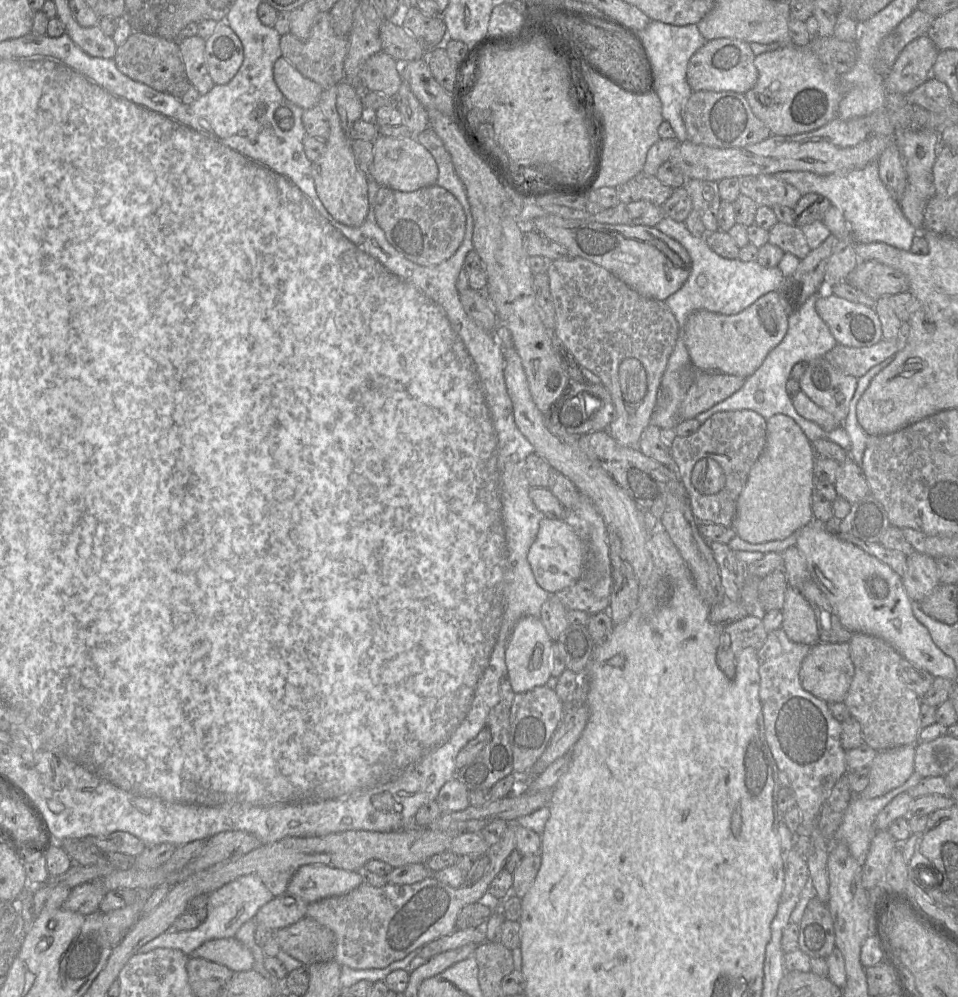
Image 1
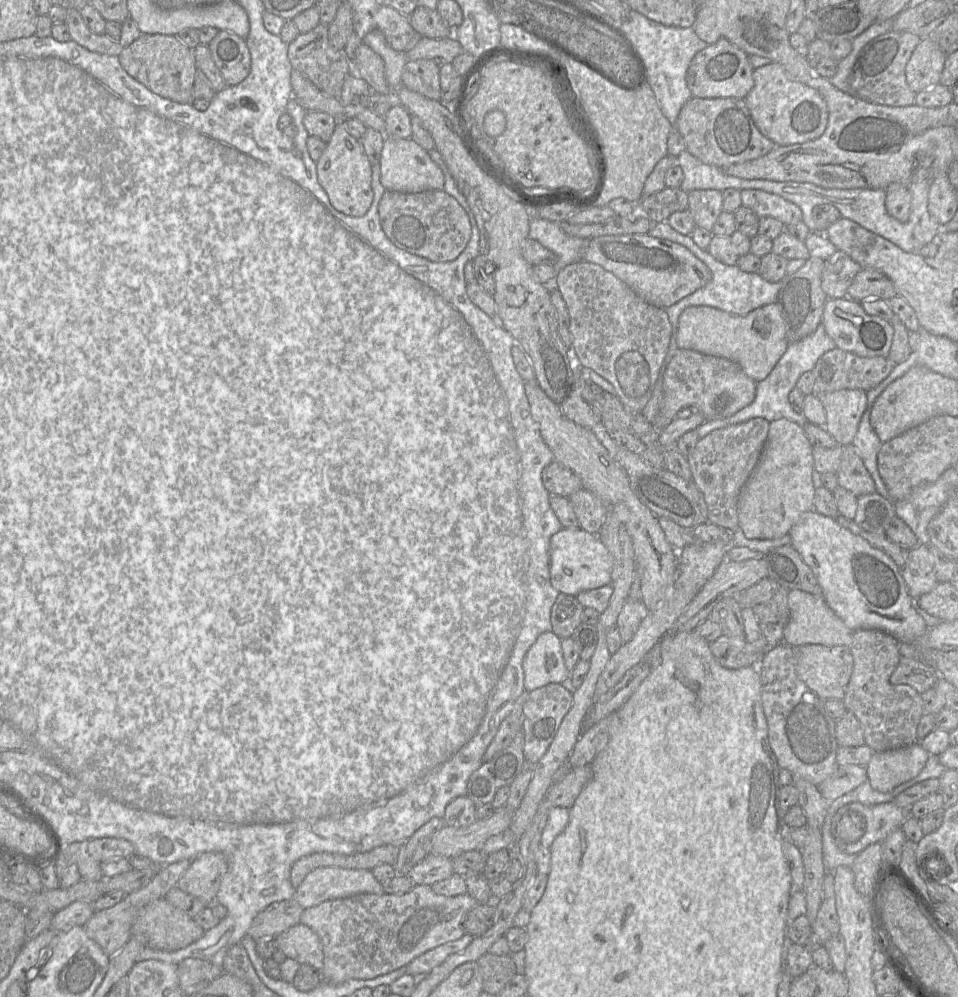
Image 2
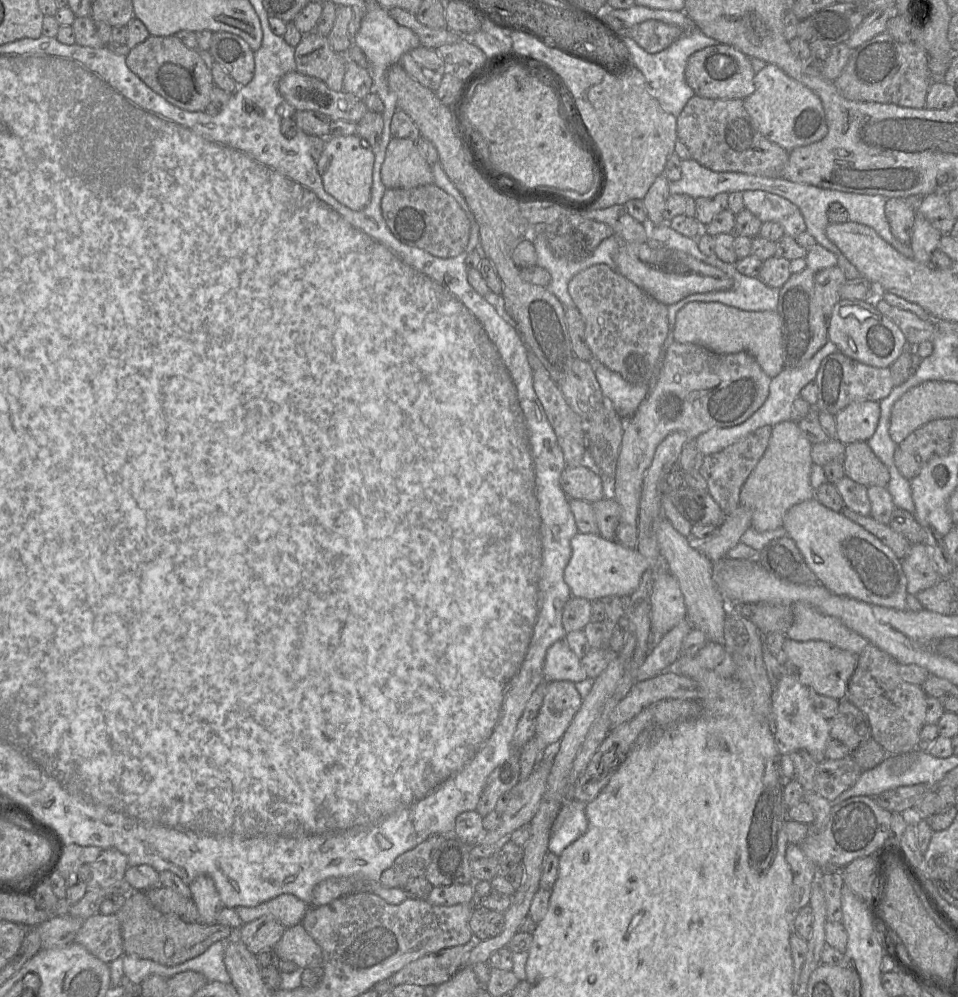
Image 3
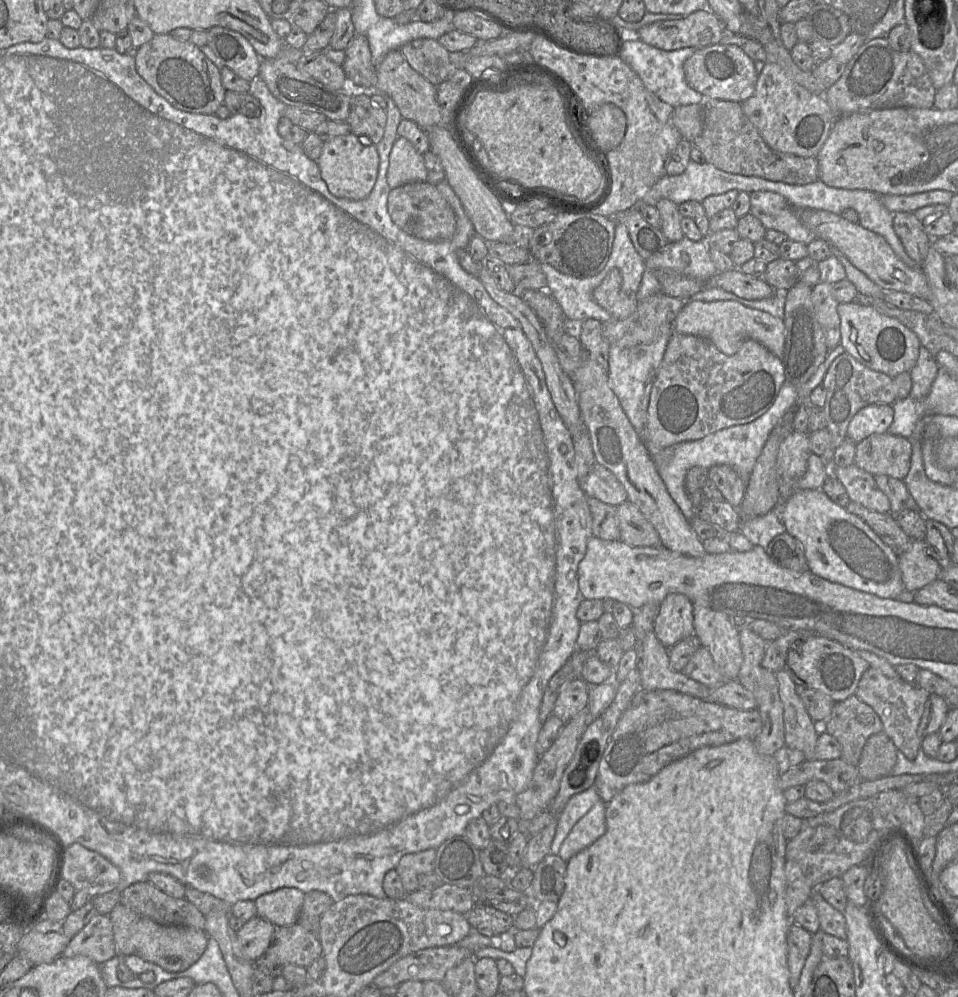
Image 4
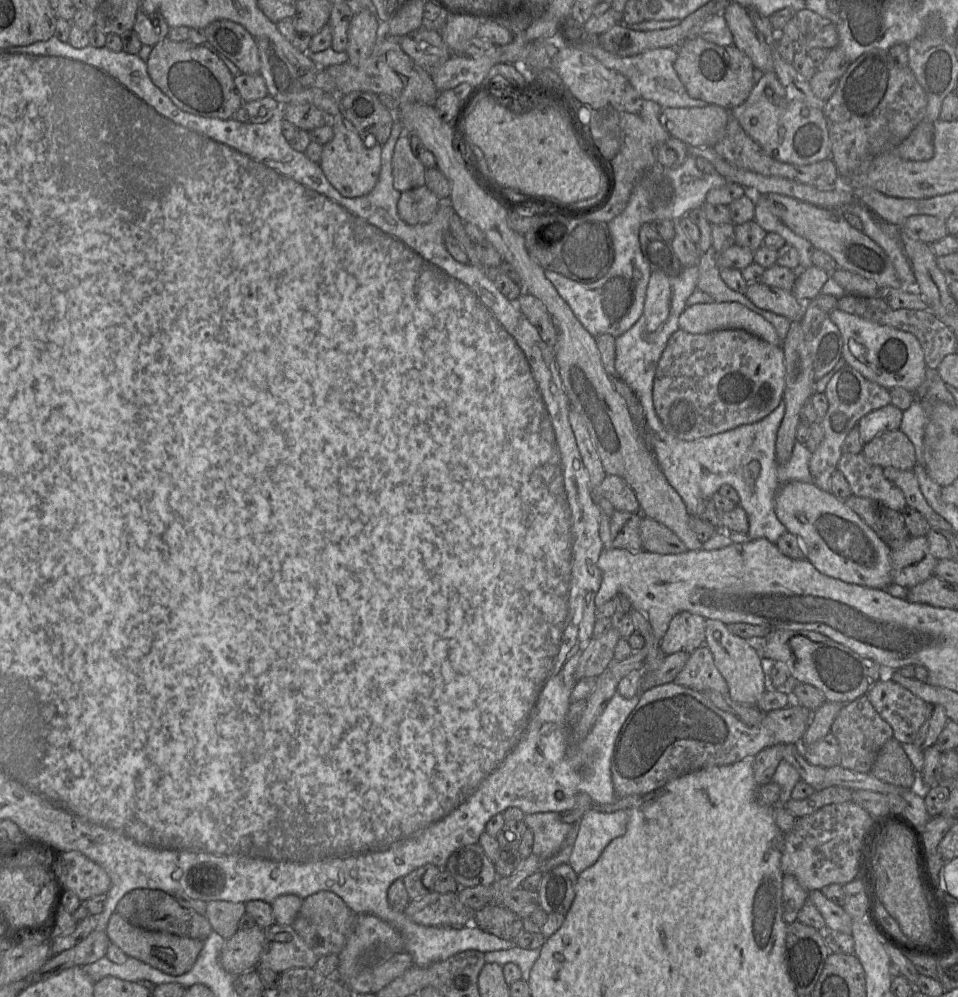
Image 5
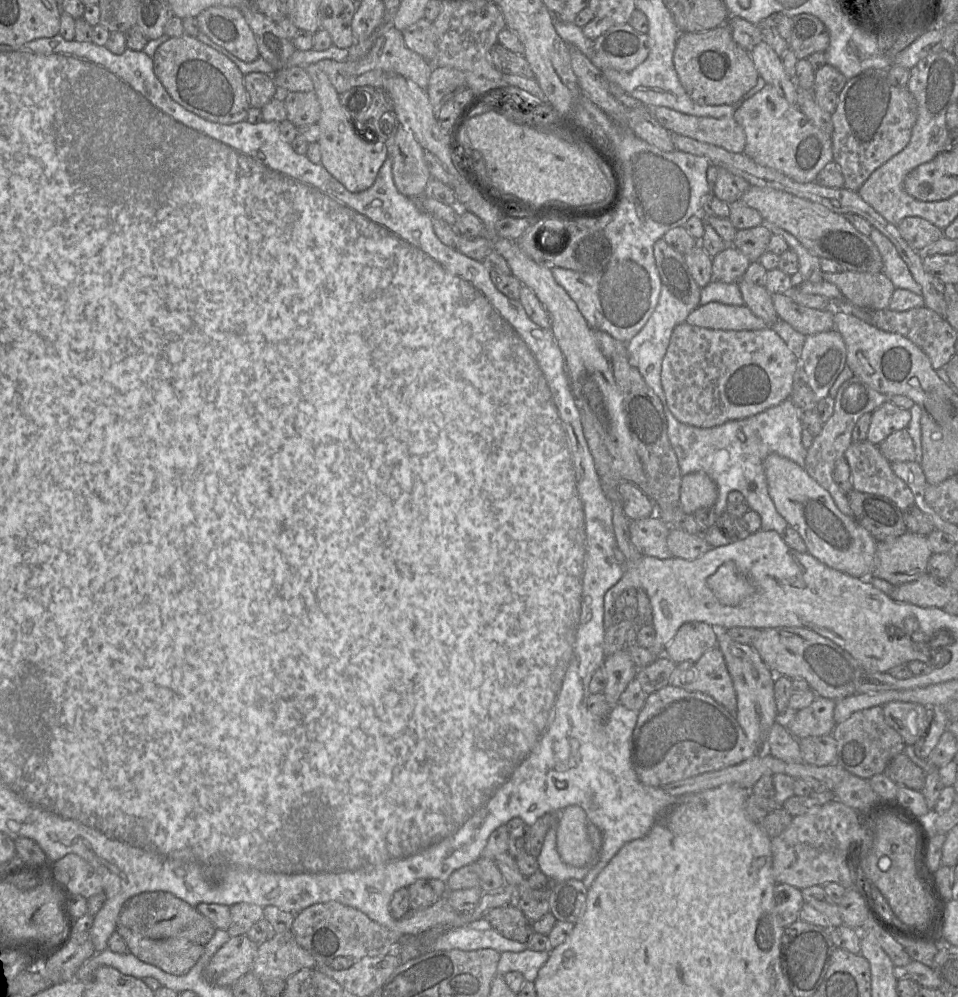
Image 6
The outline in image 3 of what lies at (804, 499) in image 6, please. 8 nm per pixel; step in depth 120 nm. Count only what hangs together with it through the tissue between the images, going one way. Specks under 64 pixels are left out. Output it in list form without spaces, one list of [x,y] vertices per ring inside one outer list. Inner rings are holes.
[[[815,496],[792,506],[784,515],[782,527],[799,548],[807,566],[817,577],[818,582],[833,594],[853,598],[865,603],[895,610],[906,610],[906,577],[902,561],[879,539],[863,527],[852,522],[840,512],[823,506]]]

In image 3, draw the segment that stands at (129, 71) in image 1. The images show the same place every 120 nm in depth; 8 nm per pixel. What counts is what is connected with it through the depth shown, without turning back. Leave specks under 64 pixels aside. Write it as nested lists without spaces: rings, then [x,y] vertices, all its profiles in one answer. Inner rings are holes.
[[[149,36],[126,55],[128,68],[150,89],[171,104],[187,110],[202,111],[211,102],[214,87],[211,69],[199,54],[199,50],[186,47],[176,36]]]

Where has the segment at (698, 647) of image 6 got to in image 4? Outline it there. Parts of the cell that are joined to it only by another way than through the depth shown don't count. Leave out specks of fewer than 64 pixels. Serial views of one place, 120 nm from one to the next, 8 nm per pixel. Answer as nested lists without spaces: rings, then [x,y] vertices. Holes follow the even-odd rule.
[[[683,594],[667,595],[658,605],[653,631],[667,649],[693,635],[693,603]]]

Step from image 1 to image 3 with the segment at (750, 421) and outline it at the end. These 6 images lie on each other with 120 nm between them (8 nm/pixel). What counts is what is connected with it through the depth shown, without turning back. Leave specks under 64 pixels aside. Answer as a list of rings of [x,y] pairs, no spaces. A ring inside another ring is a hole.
[[[770,425],[759,427],[723,450],[704,456],[698,472],[707,482],[708,493],[719,505],[726,517],[740,505],[741,488],[764,455],[769,444],[772,427]]]

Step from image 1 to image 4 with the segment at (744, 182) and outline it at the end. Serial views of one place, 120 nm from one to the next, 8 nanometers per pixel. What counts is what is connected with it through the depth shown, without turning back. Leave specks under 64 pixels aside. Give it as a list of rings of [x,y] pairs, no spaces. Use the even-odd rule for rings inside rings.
[[[755,191],[749,193],[750,211],[749,213],[756,217],[767,230],[776,230],[786,235],[787,239],[801,242],[808,245],[814,238],[811,233],[798,219],[796,209],[791,206],[781,195],[770,191]]]

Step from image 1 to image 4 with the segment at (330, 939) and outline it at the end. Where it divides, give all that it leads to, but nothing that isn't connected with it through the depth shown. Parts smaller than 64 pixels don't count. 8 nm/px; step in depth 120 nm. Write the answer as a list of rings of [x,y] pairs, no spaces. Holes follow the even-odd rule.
[[[295,923],[275,927],[266,954],[283,965],[293,964],[306,968],[322,955],[322,946],[317,935]]]

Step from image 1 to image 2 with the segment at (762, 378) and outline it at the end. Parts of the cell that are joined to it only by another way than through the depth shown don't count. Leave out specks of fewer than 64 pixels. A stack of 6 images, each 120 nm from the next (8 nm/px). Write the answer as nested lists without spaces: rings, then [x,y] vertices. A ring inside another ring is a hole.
[[[822,323],[807,337],[799,341],[789,342],[785,353],[779,359],[769,375],[765,379],[757,382],[756,395],[752,403],[728,418],[706,420],[696,429],[698,432],[698,438],[701,439],[705,437],[713,430],[745,422],[756,417],[764,418],[769,422],[786,418],[799,424],[800,426],[804,426],[807,423],[807,419],[802,413],[795,411],[795,409],[791,406],[788,399],[789,393],[795,388],[799,377],[804,372],[812,371],[817,360],[825,352],[834,348],[836,348],[835,343],[826,333]]]

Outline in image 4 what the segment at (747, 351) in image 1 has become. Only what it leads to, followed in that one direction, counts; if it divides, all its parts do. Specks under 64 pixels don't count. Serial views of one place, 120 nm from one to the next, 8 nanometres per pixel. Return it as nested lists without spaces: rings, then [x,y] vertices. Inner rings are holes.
[[[689,301],[676,315],[673,332],[705,338],[726,355],[735,354],[745,339],[758,341],[781,359],[784,353],[783,320],[767,312],[746,307],[736,301]]]

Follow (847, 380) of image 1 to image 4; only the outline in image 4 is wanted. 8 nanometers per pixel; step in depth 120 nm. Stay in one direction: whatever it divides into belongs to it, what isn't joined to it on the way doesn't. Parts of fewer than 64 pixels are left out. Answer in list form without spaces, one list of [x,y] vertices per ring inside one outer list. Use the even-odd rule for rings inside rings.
[[[868,405],[853,416],[847,428],[847,439],[859,443],[872,434],[885,433],[892,424],[893,418],[892,405]]]

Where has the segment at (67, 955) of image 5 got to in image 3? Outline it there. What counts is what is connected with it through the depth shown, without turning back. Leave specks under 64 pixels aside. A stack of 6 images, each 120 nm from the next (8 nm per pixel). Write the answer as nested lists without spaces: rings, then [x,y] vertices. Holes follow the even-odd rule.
[[[98,912],[90,916],[84,920],[74,942],[107,964],[125,954],[117,914]]]

